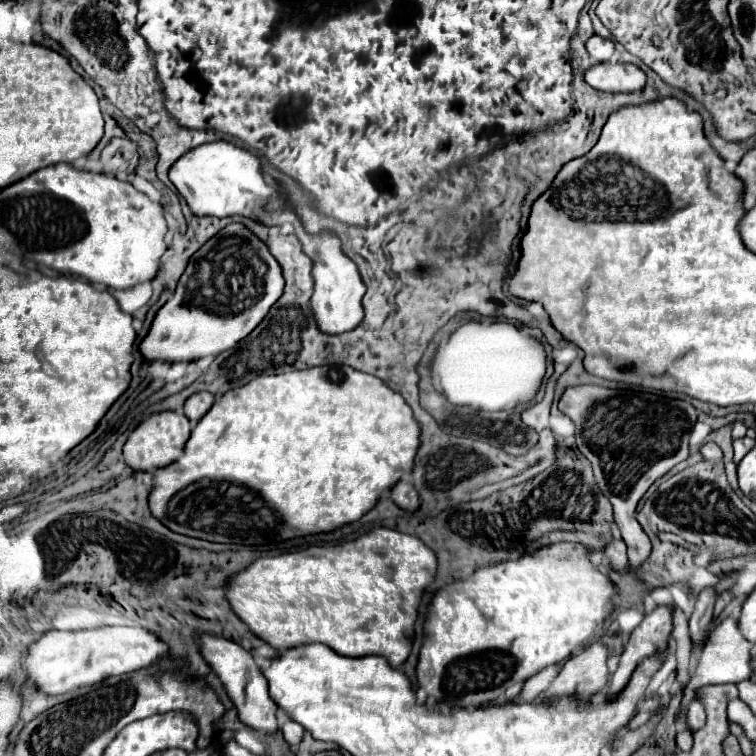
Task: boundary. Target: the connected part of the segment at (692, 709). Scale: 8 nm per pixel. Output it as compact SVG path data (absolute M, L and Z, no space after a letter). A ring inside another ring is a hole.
M694 698L687 710L687 722L694 732L702 728L706 723L706 714L701 701Z

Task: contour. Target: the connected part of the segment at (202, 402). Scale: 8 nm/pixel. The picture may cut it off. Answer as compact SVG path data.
M197 392L197 394L191 394L187 400L185 400L185 416L191 420L191 424L195 424L197 420L201 420L201 416L205 416L207 408L211 408L215 402L213 394L209 392Z

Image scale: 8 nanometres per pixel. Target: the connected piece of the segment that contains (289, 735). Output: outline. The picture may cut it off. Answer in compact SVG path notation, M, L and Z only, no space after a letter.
M289 720L289 722L285 722L285 724L283 724L281 732L283 732L285 740L295 748L295 746L299 746L299 742L301 742L301 738L303 738L303 732L305 732L305 730L303 730L303 726L301 726L301 724L297 724L297 722Z

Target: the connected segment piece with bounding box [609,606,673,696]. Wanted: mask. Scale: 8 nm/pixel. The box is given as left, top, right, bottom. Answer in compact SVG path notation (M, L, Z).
M657 606L649 614L645 614L643 622L631 632L625 650L619 660L619 668L611 678L609 684L609 696L615 696L625 688L629 682L629 676L637 668L637 664L645 658L651 656L653 652L659 652L665 648L667 638L671 636L673 624L671 624L671 608L667 606Z

